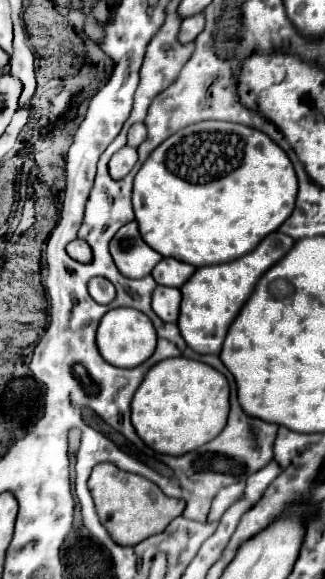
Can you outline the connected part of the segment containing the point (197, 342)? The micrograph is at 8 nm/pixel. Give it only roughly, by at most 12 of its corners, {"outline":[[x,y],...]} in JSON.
{"outline":[[274,231],[236,261],[196,269],[180,287],[178,327],[220,353],[258,279],[294,239]]}

